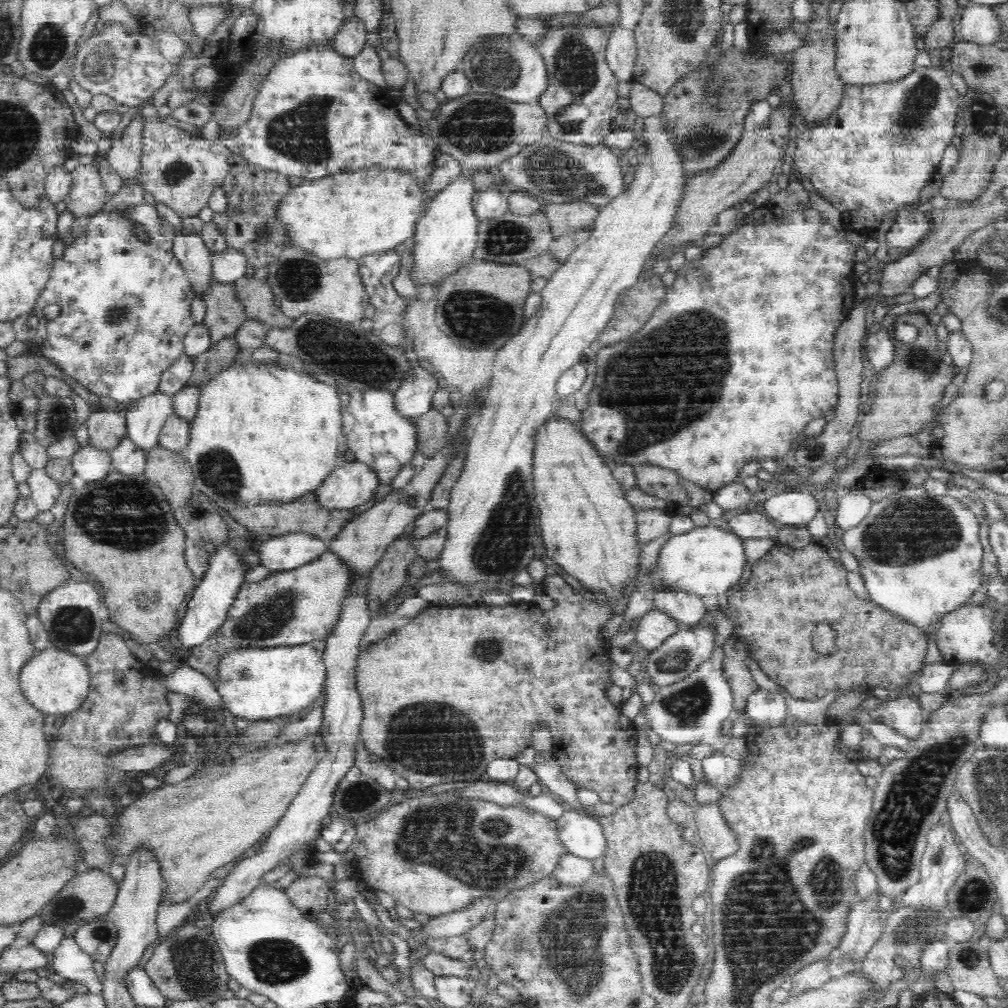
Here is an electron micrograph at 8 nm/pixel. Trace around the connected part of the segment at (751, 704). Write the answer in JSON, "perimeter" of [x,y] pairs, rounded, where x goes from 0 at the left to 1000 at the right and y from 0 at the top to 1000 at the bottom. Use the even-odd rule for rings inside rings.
{"perimeter":[[[753,682],[742,690],[739,707],[754,723],[766,723],[778,718],[783,705],[774,688]]]}

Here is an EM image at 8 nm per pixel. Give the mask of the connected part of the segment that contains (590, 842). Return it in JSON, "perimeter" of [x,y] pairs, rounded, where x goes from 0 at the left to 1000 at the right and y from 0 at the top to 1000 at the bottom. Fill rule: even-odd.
{"perimeter":[[[563,801],[551,814],[554,831],[563,845],[583,853],[596,852],[602,835],[593,811]]]}

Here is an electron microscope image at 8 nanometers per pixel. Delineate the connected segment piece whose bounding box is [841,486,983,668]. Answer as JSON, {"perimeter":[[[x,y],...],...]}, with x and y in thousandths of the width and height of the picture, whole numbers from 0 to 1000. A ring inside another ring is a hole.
{"perimeter":[[[903,482],[895,484],[891,490],[867,498],[861,513],[841,526],[834,536],[839,548],[843,548],[851,557],[852,569],[857,574],[863,596],[916,624],[920,644],[915,663],[925,657],[935,657],[925,624],[932,621],[933,615],[939,608],[960,599],[974,579],[972,564],[975,544],[970,534],[970,517],[964,507],[954,504],[952,498],[944,496],[942,491],[927,494],[921,492],[915,484]]]}

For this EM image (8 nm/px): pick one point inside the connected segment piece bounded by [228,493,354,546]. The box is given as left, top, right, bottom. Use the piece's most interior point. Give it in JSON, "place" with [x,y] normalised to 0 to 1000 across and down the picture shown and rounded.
{"place":[304,511]}

